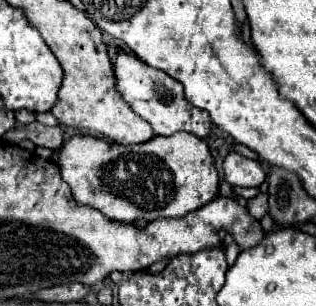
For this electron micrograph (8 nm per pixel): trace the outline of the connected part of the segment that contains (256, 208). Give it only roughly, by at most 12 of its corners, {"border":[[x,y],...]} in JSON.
{"border":[[257,194],[247,202],[251,216],[259,220],[267,214],[267,194]]}

